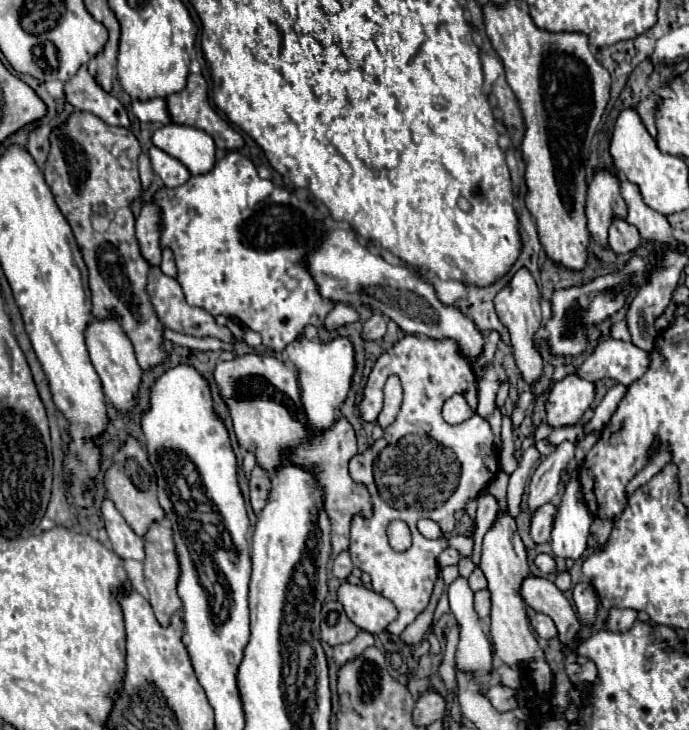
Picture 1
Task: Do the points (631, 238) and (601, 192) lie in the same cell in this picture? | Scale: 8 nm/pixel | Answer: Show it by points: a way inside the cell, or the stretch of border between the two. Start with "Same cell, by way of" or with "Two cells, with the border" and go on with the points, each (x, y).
Two cells, with the border (608, 246), (608, 228), (609, 225), (612, 223), (612, 218), (618, 217), (626, 219)

